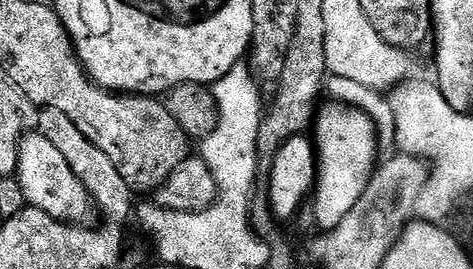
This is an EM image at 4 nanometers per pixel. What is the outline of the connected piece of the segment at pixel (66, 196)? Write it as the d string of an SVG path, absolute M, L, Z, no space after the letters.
M41 131L26 133L21 142L21 154L18 159L16 179L24 190L24 198L29 207L44 210L52 218L65 224L82 226L90 215L95 215L96 205L90 199L86 187L76 174L72 174L72 166L68 166L68 158L56 150L53 139L49 135L41 136Z

